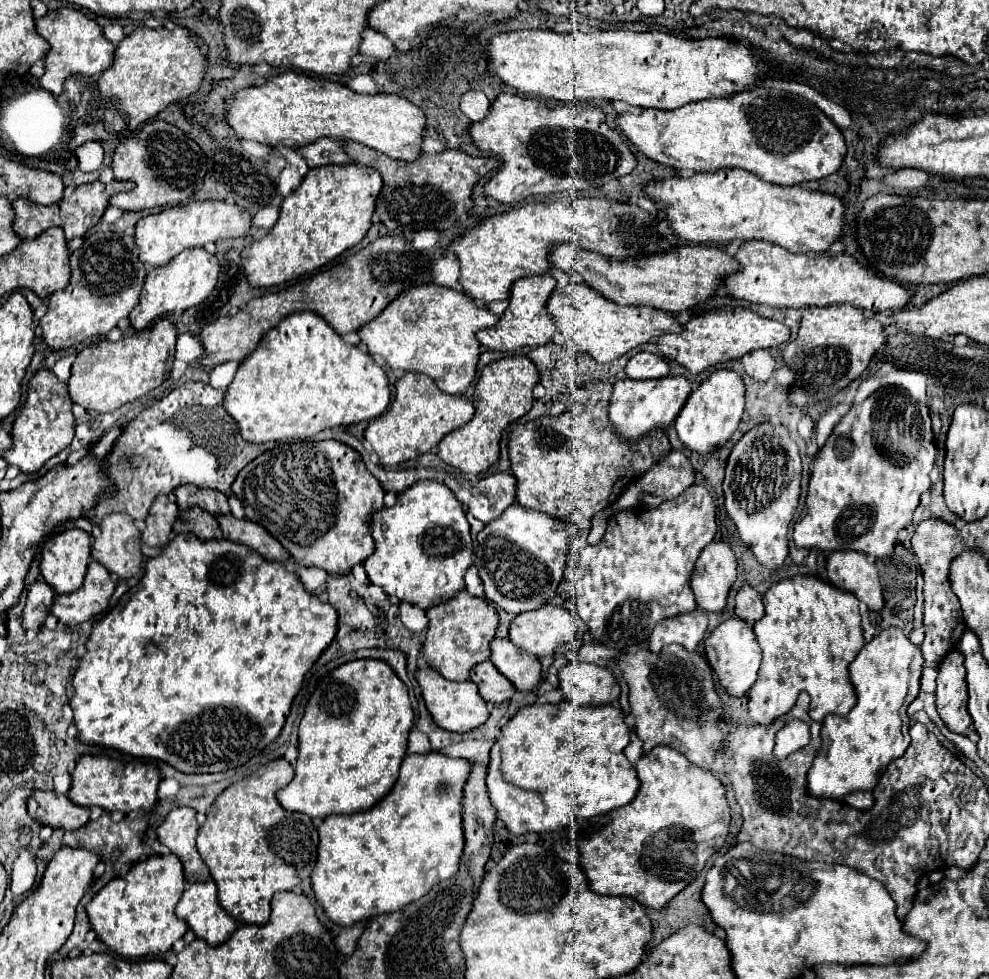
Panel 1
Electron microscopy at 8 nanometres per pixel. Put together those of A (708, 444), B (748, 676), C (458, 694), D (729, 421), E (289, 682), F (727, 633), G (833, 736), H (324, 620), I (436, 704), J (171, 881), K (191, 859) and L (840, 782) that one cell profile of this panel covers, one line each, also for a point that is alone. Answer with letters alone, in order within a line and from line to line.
A D
B F
C I
E H
G L
J
K

